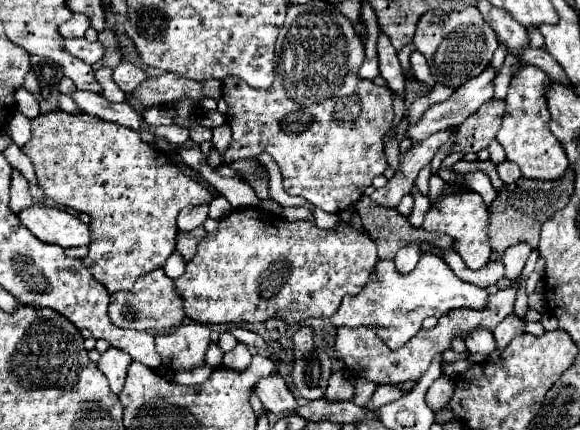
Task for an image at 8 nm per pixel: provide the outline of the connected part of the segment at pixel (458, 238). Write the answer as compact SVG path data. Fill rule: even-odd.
M462 190L462 192L452 192L448 198L444 196L436 206L432 206L424 218L422 228L426 232L444 232L448 234L454 244L452 250L456 250L464 264L470 270L480 270L488 264L490 260L490 244L488 244L488 208L484 206L482 198L478 192L472 190Z

